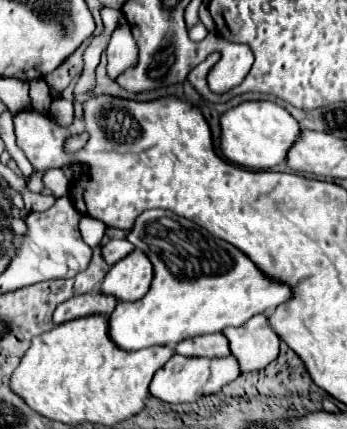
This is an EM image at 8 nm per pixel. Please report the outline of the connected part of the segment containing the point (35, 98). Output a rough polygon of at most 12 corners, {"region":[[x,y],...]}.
{"region":[[43,79],[29,82],[32,107],[48,114],[52,97]]}

